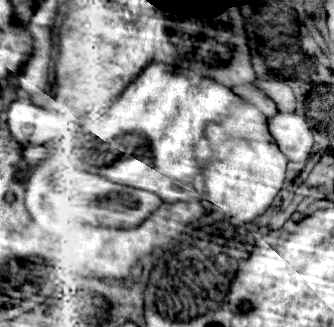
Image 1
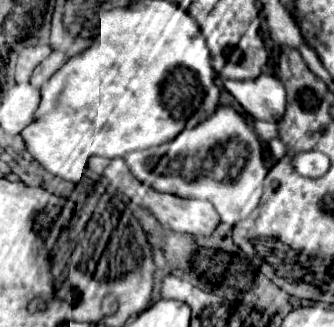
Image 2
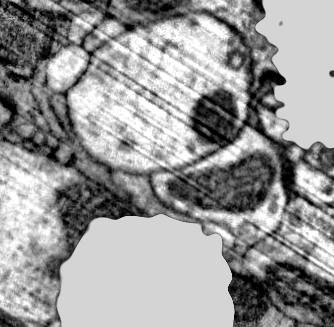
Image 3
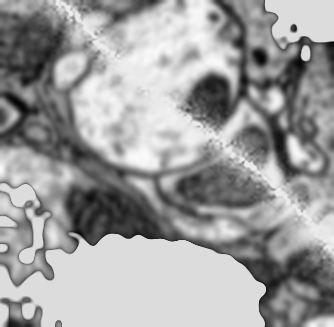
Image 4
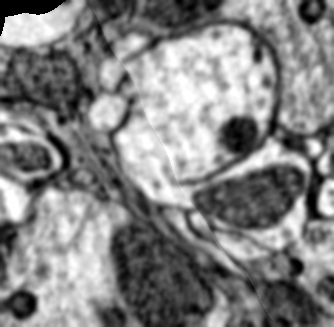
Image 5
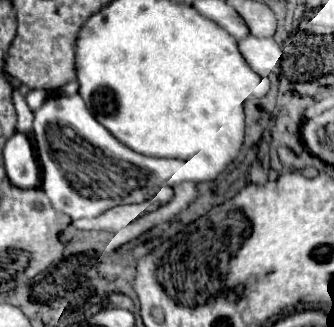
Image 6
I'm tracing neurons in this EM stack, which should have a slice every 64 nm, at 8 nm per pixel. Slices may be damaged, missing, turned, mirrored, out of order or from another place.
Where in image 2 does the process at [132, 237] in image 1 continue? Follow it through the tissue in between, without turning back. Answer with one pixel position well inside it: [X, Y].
[198, 218]

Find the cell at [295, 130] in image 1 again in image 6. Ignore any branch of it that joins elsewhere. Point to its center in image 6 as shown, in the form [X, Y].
[263, 57]

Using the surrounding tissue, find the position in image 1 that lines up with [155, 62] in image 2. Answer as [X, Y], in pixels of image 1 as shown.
[152, 132]

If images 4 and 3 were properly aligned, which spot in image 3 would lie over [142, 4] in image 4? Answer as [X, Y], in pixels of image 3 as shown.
[161, 19]

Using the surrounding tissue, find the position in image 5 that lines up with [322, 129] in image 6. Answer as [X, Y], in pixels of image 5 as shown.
[46, 152]

